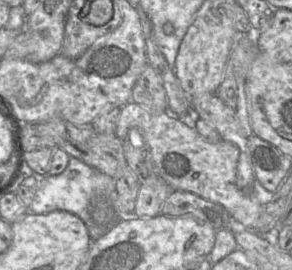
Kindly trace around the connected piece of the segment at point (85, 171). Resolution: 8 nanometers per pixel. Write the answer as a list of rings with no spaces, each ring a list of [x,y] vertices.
[[[70,156],[66,169],[59,175],[45,175],[39,179],[39,188],[28,207],[33,214],[45,214],[55,210],[63,210],[75,214],[86,225],[91,241],[96,241],[105,234],[111,226],[98,225],[92,218],[92,199],[94,197],[106,197],[115,208],[117,191],[115,179],[93,168],[80,159]]]

